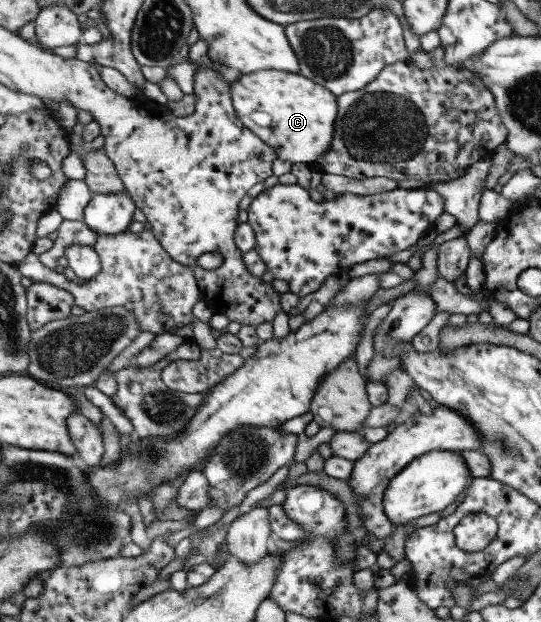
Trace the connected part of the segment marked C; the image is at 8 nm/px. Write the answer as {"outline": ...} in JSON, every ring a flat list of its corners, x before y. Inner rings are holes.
{"outline":[[261,70,241,74,231,87,234,95,234,107,243,123,251,128,265,143,270,144,278,152,278,157,291,163,309,164,319,161,329,153,335,137,335,127,339,118,338,95,333,94,327,87,315,83,300,73,279,70]]}

